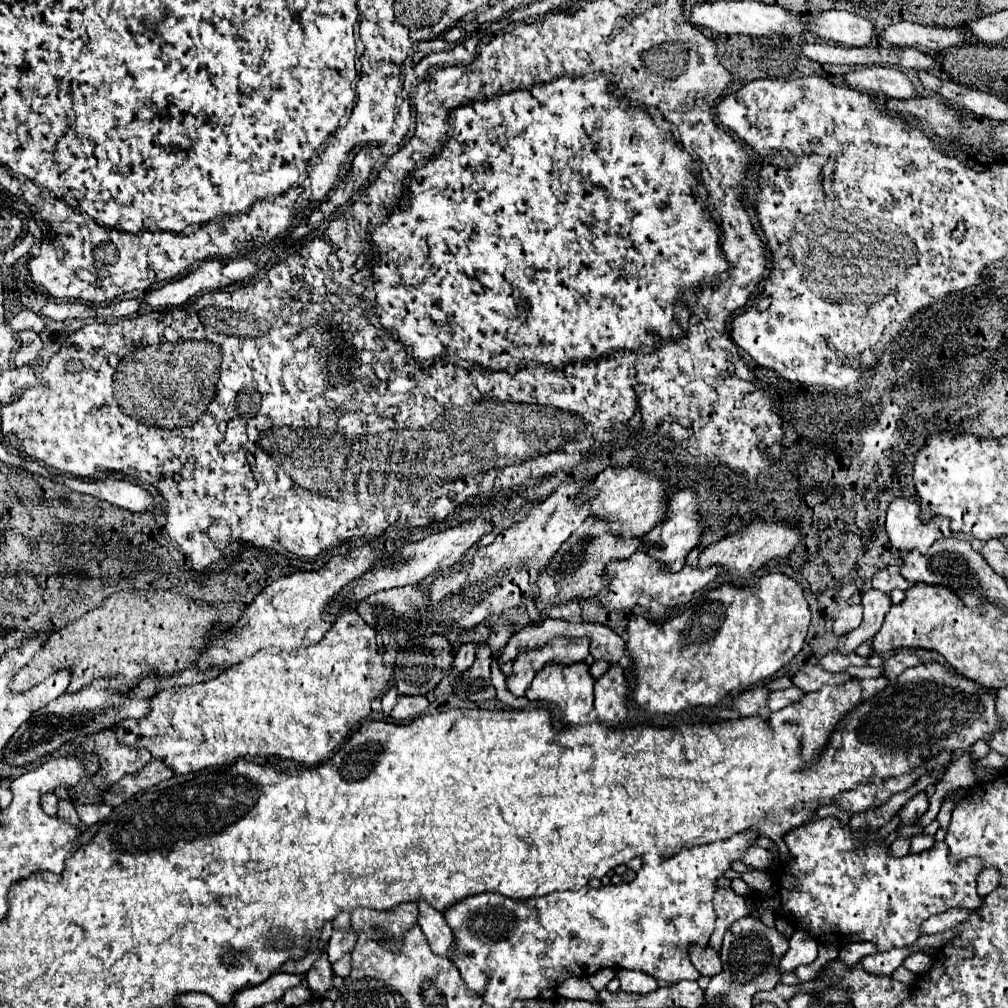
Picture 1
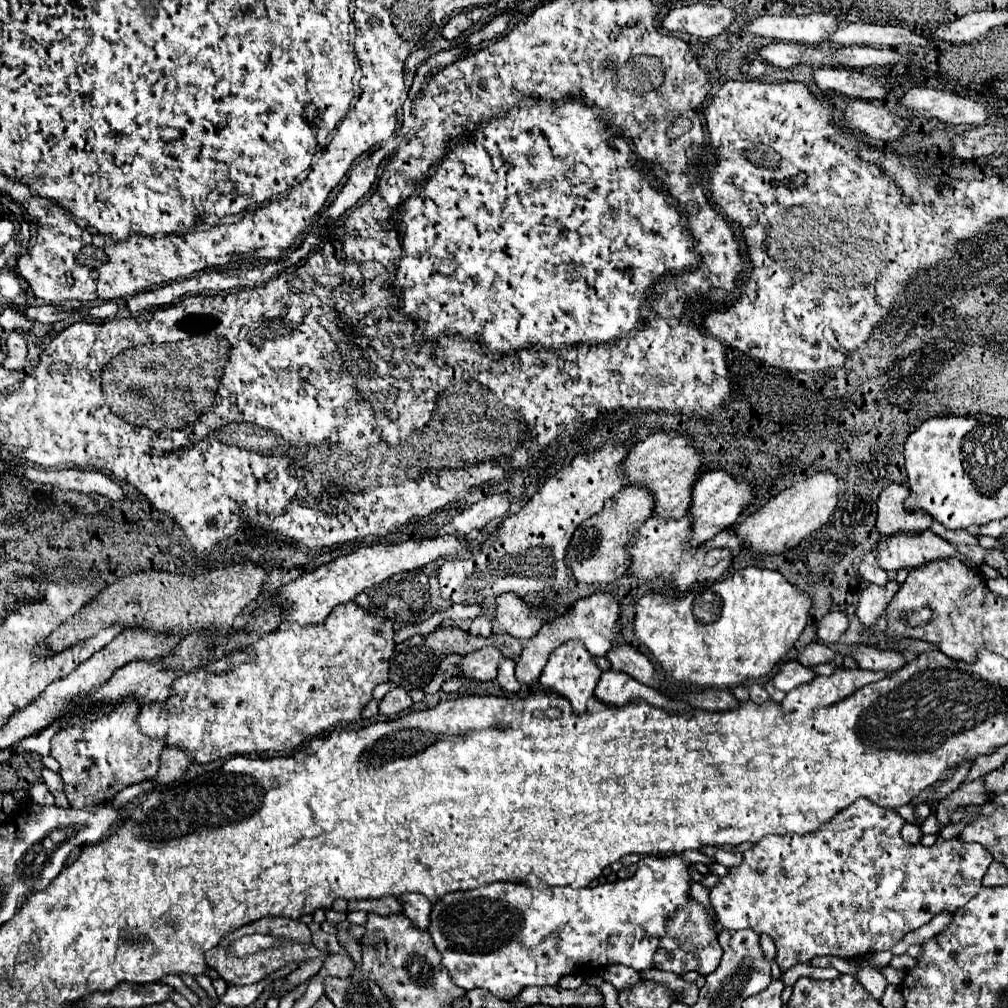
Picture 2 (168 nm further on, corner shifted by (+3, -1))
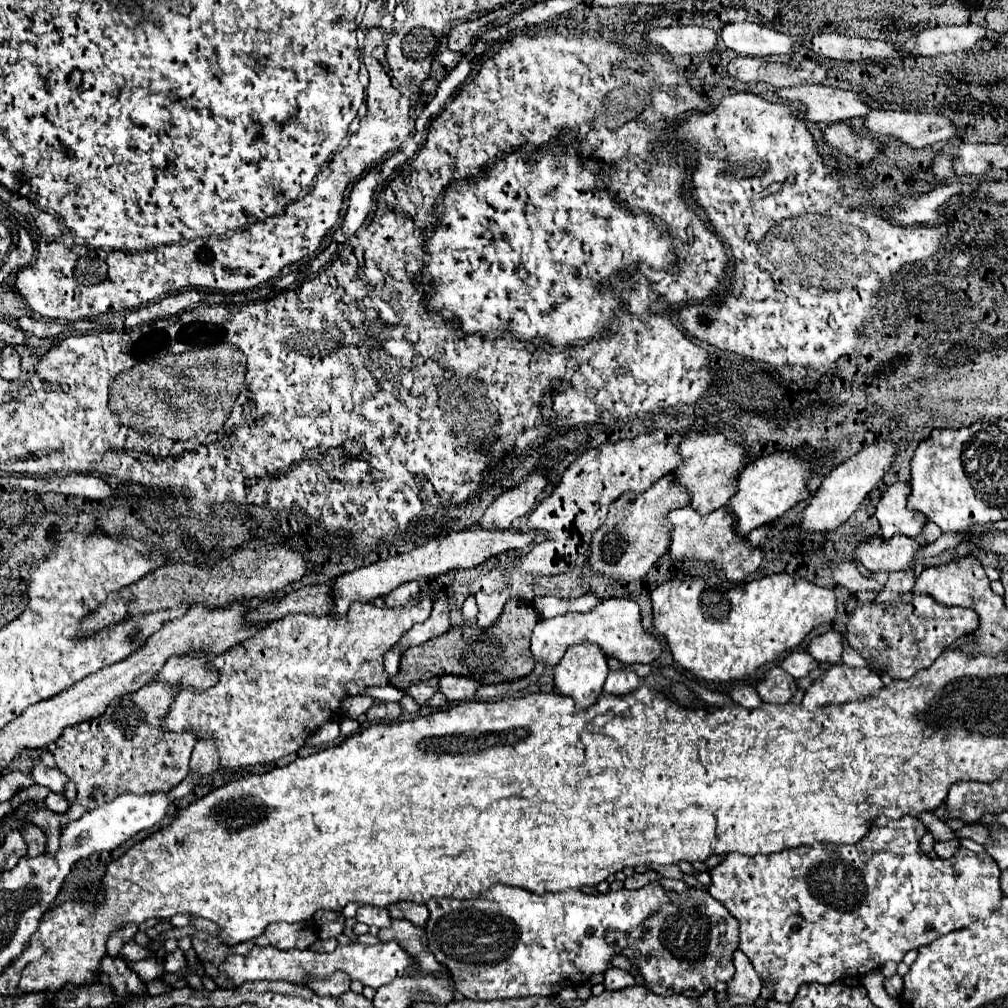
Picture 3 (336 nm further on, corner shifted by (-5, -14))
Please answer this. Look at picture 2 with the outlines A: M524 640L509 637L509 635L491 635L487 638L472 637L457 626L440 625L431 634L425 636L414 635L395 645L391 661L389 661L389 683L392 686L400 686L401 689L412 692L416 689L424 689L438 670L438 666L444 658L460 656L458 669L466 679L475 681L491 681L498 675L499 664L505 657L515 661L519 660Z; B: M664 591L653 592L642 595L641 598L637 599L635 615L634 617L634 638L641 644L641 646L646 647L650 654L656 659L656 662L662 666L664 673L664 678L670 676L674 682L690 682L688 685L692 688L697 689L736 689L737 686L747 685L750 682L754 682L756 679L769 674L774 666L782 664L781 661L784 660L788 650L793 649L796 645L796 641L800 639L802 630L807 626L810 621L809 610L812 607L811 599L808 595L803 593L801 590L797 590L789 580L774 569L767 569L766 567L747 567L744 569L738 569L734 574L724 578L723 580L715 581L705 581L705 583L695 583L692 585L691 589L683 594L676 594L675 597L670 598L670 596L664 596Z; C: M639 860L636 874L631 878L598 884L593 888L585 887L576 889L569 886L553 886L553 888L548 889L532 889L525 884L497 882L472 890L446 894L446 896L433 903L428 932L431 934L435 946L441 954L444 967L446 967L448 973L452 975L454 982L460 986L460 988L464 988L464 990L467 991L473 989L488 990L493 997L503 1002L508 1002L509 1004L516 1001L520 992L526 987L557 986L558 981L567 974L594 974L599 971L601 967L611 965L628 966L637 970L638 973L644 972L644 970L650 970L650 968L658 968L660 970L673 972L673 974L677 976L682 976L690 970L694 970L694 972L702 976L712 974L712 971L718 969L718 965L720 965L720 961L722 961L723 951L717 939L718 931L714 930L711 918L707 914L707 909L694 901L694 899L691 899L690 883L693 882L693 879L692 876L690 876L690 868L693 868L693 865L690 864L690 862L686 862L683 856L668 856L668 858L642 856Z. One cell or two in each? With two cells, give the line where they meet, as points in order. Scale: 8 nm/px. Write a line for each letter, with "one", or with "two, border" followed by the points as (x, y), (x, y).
A: two, border (505, 656), (495, 645), (486, 645), (460, 657)
B: one
C: two, border (691, 900), (679, 908), (667, 922), (664, 935), (658, 940), (652, 957), (655, 967)

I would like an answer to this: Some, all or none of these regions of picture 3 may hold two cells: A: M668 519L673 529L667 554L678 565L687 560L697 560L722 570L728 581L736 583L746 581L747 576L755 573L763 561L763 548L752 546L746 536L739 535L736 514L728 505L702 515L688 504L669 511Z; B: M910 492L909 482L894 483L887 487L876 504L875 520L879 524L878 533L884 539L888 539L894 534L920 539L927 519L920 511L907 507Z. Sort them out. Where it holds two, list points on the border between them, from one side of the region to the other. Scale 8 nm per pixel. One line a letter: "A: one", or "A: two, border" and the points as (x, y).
A: one
B: one

